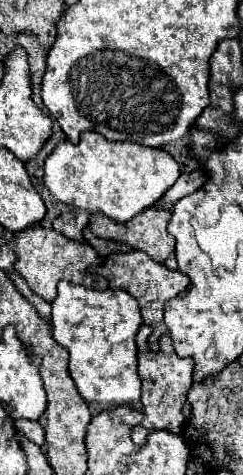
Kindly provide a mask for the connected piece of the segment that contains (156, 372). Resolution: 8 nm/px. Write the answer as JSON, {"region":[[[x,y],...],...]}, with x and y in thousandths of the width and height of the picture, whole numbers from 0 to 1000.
{"region":[[[584,684],[584,693],[568,697],[568,709],[560,709],[560,718],[568,718],[568,789],[584,798],[593,886],[551,899],[543,928],[576,941],[601,933],[601,920],[609,920],[617,907],[650,907],[650,903],[675,903],[675,907],[700,907],[700,912],[749,907],[749,891],[757,891],[749,857],[765,848],[765,827],[790,811],[790,777],[798,777],[790,756],[749,756],[749,752],[724,747],[700,705],[667,705],[658,709],[658,735],[626,739],[609,731],[617,701],[626,701],[626,688]]]}

